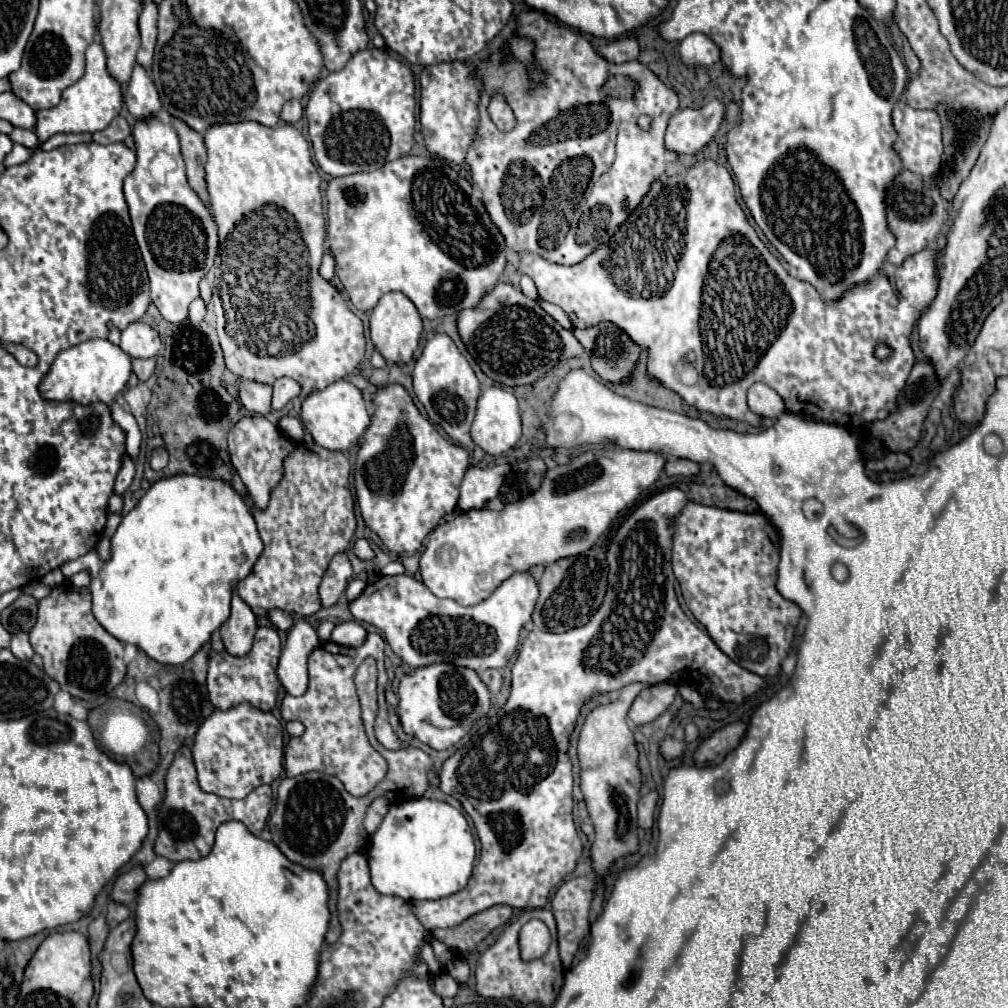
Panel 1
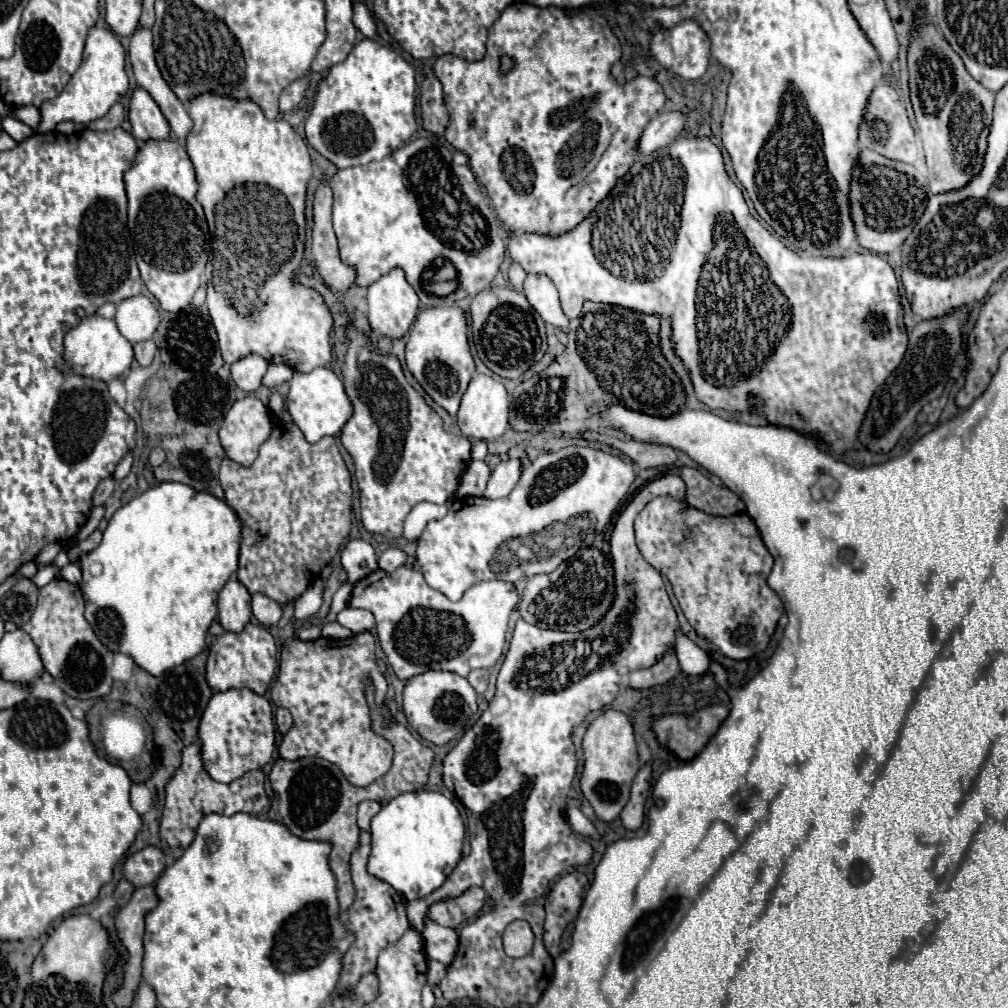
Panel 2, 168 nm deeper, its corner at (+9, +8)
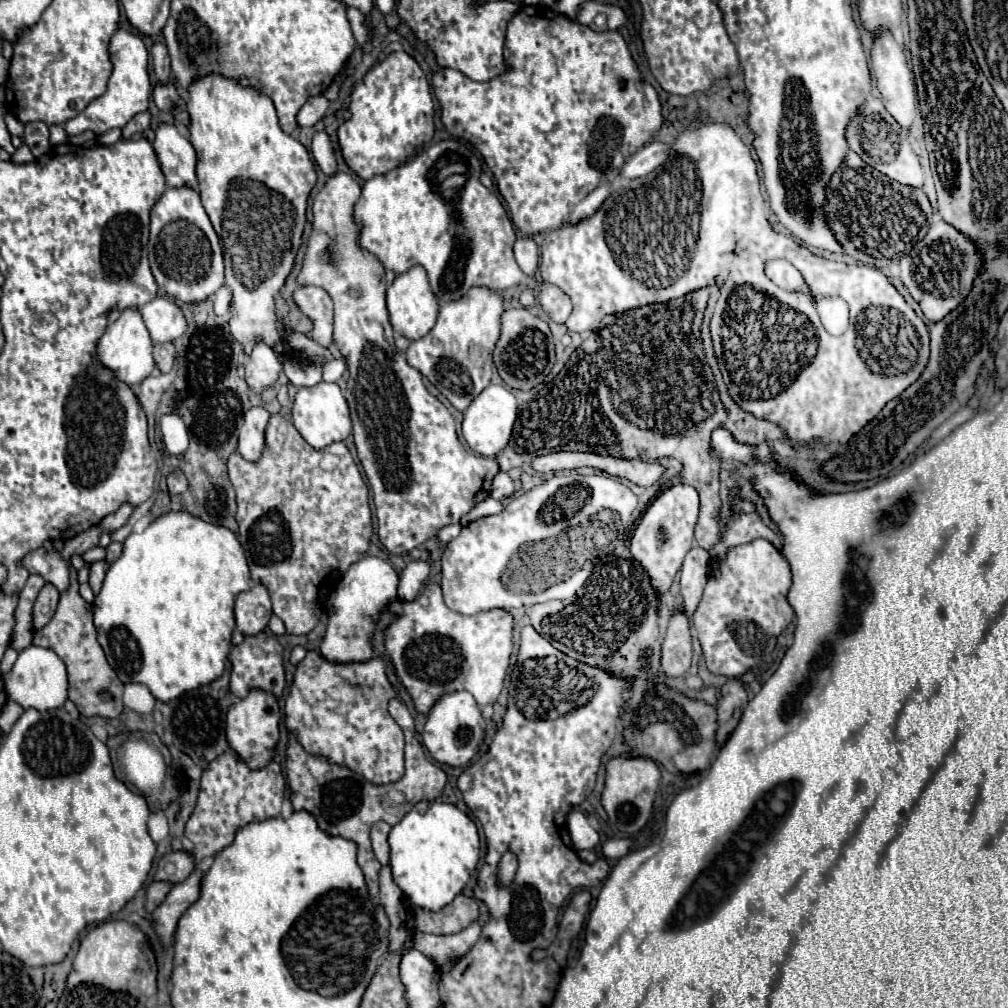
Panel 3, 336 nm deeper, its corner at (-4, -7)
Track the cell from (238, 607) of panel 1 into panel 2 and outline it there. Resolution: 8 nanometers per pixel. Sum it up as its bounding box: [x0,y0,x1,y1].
[218,576,250,632]

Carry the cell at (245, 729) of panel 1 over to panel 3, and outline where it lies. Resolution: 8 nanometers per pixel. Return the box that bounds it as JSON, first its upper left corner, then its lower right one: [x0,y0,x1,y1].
[227,691,279,769]

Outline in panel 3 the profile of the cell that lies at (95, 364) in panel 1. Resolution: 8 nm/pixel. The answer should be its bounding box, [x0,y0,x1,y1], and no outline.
[97,307,155,385]

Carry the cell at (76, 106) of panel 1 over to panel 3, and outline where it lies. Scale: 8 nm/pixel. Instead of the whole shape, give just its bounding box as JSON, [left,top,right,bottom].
[65,29,153,135]

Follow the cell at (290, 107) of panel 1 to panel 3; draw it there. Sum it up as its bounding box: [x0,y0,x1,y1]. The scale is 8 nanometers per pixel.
[297,95,329,127]

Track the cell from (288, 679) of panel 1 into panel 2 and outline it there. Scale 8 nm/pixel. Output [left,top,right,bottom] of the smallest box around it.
[294,578,324,618]

